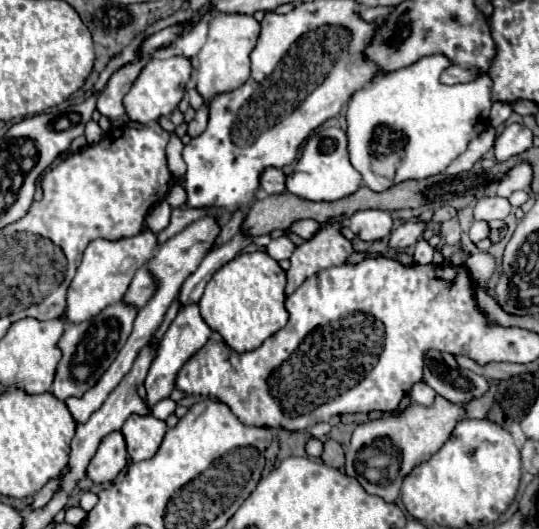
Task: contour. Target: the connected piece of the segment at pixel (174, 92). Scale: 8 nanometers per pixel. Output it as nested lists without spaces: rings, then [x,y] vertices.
[[[171,56],[167,60],[161,58],[151,58],[141,74],[137,76],[137,80],[133,82],[131,90],[125,94],[123,98],[123,106],[125,106],[125,114],[131,122],[139,122],[139,124],[149,124],[151,120],[159,120],[161,116],[169,116],[179,100],[185,94],[185,84],[191,76],[191,60],[185,56]]]

